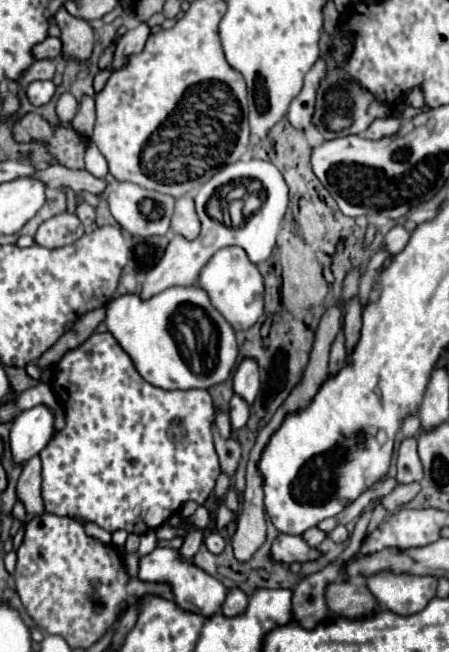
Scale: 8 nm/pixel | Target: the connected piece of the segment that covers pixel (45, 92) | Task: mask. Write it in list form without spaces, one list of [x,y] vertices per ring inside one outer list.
[[[33,81],[27,87],[27,99],[31,105],[39,107],[49,103],[49,99],[55,95],[55,85],[53,81]]]

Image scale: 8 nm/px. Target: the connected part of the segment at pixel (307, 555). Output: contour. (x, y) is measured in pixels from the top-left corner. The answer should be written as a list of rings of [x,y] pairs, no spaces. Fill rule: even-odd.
[[[279,533],[273,541],[271,557],[281,563],[307,563],[319,559],[321,553],[315,547],[309,547],[309,543],[301,539],[301,535]]]

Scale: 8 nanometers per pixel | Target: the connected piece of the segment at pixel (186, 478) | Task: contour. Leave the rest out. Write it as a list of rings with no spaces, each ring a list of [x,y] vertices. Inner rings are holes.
[[[105,331],[105,333],[93,333],[81,347],[69,351],[53,369],[53,379],[51,379],[51,389],[57,395],[59,403],[65,409],[65,427],[61,431],[55,431],[53,439],[49,441],[49,445],[39,453],[41,461],[43,461],[43,503],[45,503],[45,511],[53,513],[53,515],[65,515],[71,519],[77,519],[79,523],[97,523],[99,527],[107,529],[107,531],[117,531],[117,529],[125,529],[127,533],[135,533],[135,535],[143,535],[147,531],[153,531],[157,527],[161,527],[163,523],[167,523],[167,519],[179,511],[183,507],[185,501],[193,499],[199,505],[205,503],[205,499],[211,495],[211,491],[215,489],[215,481],[219,477],[219,457],[214,447],[214,439],[212,433],[212,425],[215,418],[215,410],[213,399],[208,390],[205,389],[187,389],[187,391],[167,391],[161,387],[155,387],[151,383],[147,383],[139,371],[133,365],[133,359],[129,359],[129,355],[121,349],[121,345],[117,343],[117,339]]]

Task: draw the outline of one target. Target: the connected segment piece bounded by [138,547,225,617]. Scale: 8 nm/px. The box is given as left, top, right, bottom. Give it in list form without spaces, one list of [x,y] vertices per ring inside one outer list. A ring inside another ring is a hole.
[[[157,547],[151,553],[143,556],[143,559],[139,561],[138,578],[149,581],[149,583],[167,583],[173,591],[175,605],[189,613],[197,613],[197,615],[205,615],[205,617],[215,615],[225,601],[225,585],[219,579],[213,579],[209,573],[201,571],[191,561],[181,559],[179,549]]]

